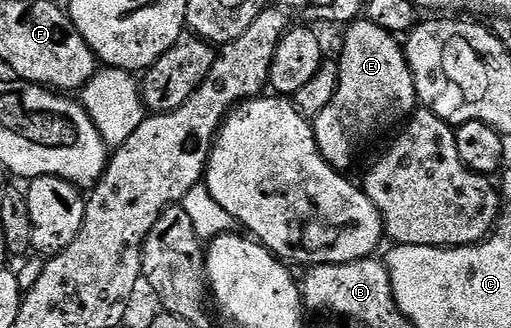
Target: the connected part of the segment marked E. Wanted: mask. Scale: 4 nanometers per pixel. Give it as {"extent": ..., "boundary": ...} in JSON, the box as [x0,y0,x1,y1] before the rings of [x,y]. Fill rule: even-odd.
{"extent":[313,19,419,171],"boundary":[[[366,19],[352,22],[345,32],[347,33],[343,41],[341,59],[339,58],[337,63],[339,77],[336,93],[331,103],[313,121],[319,153],[330,165],[340,171],[346,170],[345,167],[350,165],[359,139],[375,130],[379,119],[395,113],[410,114],[419,103],[416,83],[404,46],[394,34]]]}

